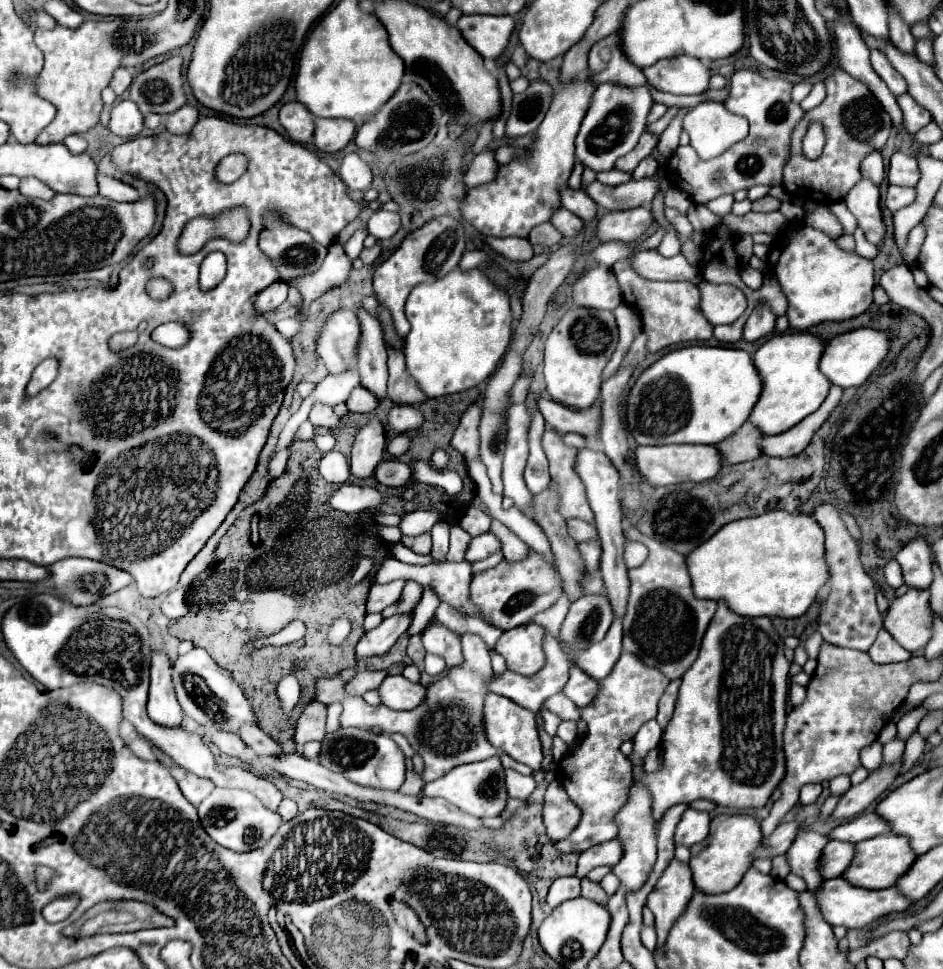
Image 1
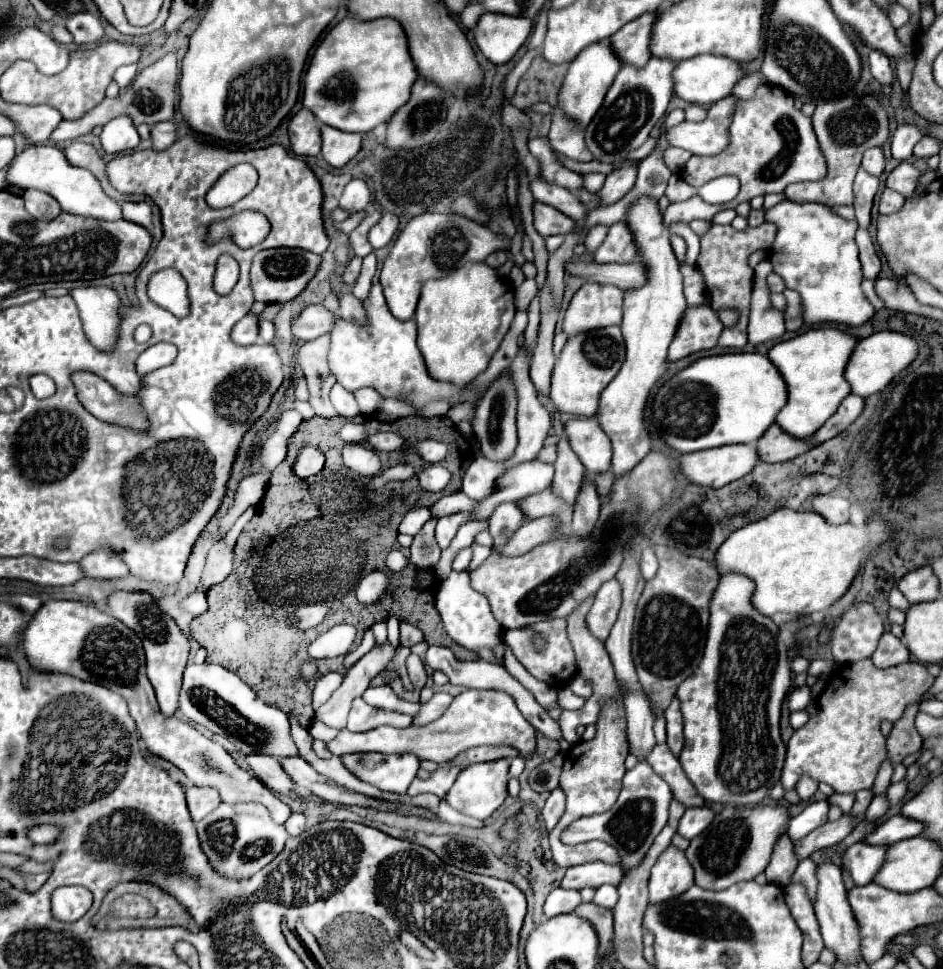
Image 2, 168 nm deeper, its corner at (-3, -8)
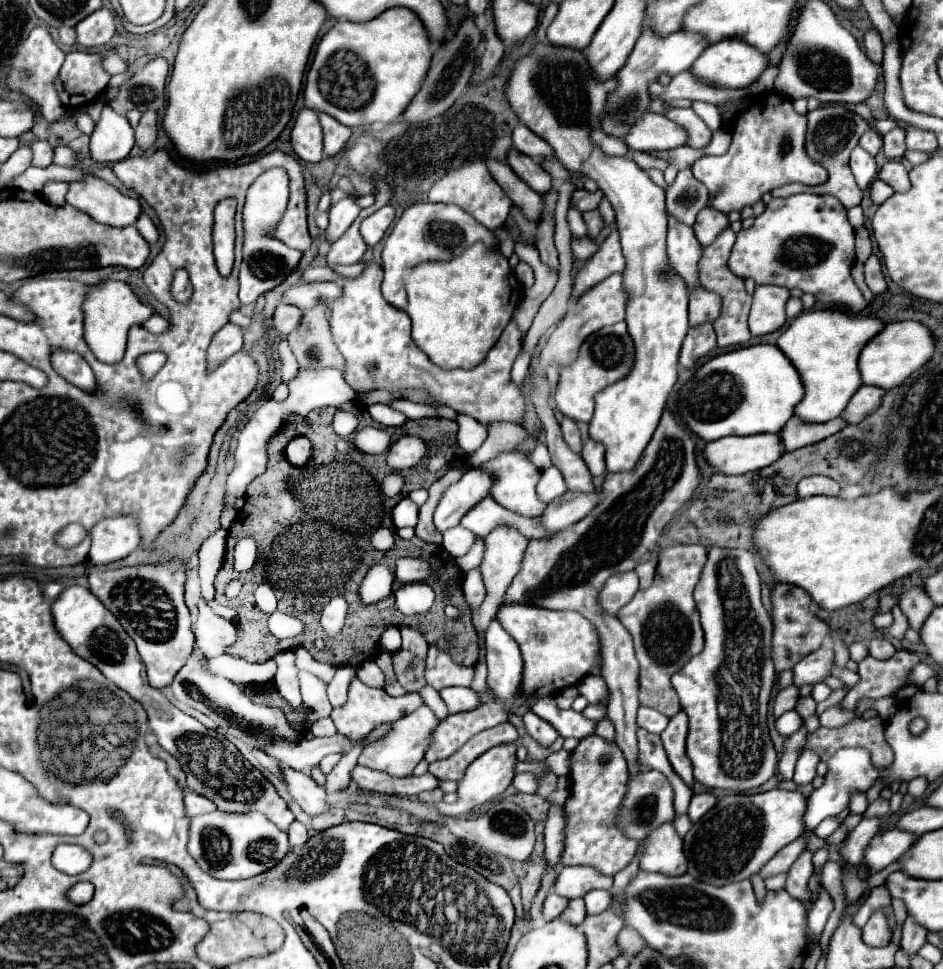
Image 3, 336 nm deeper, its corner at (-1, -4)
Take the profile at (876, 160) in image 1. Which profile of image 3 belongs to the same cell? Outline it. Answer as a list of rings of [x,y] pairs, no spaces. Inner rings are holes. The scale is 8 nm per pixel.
[[[869,129],[869,131],[865,131],[863,137],[859,139],[859,145],[861,145],[865,151],[869,151],[871,155],[877,155],[879,149],[881,149],[881,145],[883,145],[883,137],[881,137],[875,129]]]

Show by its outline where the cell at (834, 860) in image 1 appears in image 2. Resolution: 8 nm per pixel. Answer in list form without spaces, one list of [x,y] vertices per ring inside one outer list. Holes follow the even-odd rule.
[[[855,843],[845,849],[843,853],[843,869],[851,873],[851,879],[855,885],[867,885],[873,875],[879,871],[879,867],[885,861],[885,849],[883,845],[867,845],[867,843]]]

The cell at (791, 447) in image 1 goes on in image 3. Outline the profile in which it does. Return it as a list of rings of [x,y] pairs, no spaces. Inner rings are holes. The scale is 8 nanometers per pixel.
[[[861,385],[861,389],[851,397],[845,413],[841,413],[841,419],[849,421],[849,423],[861,423],[865,417],[869,417],[873,411],[877,411],[883,395],[885,395],[885,389],[881,389],[881,387]]]

